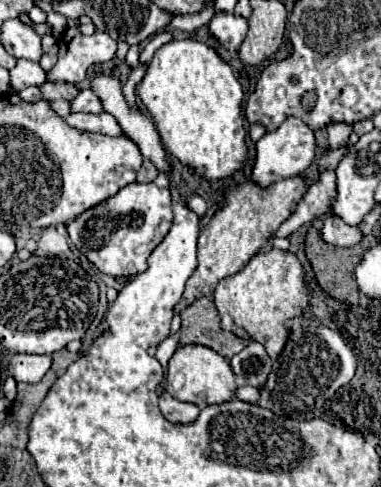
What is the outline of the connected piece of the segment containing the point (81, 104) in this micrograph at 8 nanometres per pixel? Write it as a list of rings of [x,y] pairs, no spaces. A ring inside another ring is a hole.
[[[85,89],[81,91],[73,101],[71,101],[71,111],[73,113],[103,113],[101,109],[101,103],[97,101],[97,95],[91,91],[91,89]]]

